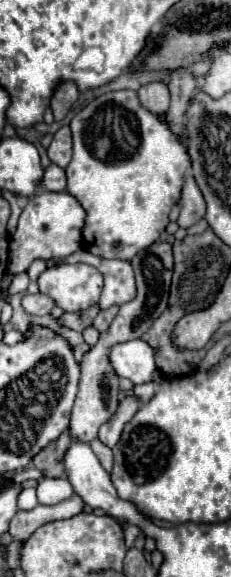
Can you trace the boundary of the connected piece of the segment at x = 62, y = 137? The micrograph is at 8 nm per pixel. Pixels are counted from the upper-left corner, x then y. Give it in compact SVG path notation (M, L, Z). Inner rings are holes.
M64 125L62 129L56 131L56 135L48 147L48 157L58 167L66 167L70 163L70 159L72 159L72 133L70 133L68 125Z

